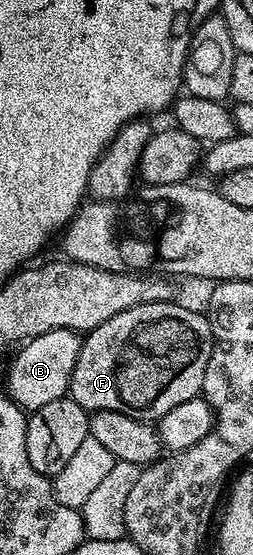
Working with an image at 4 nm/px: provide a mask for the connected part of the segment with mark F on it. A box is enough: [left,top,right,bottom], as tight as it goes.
[69,301,213,421]

